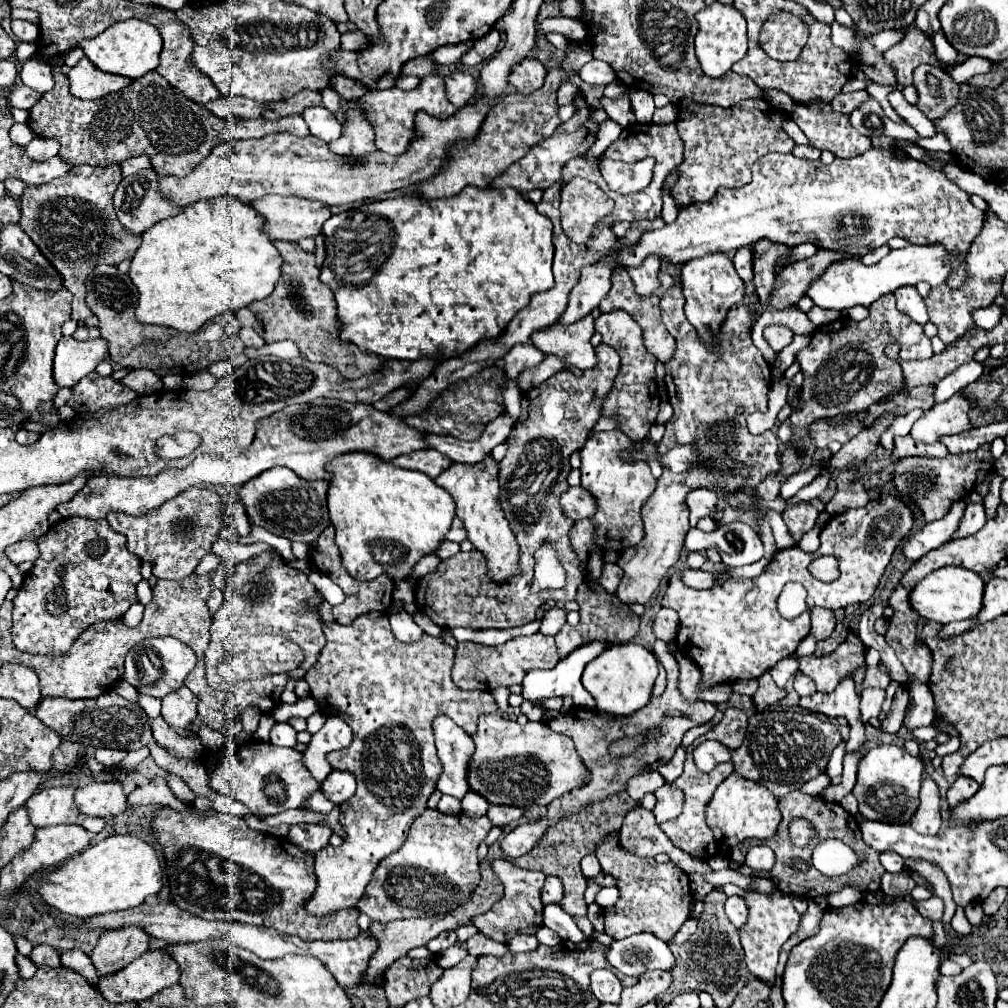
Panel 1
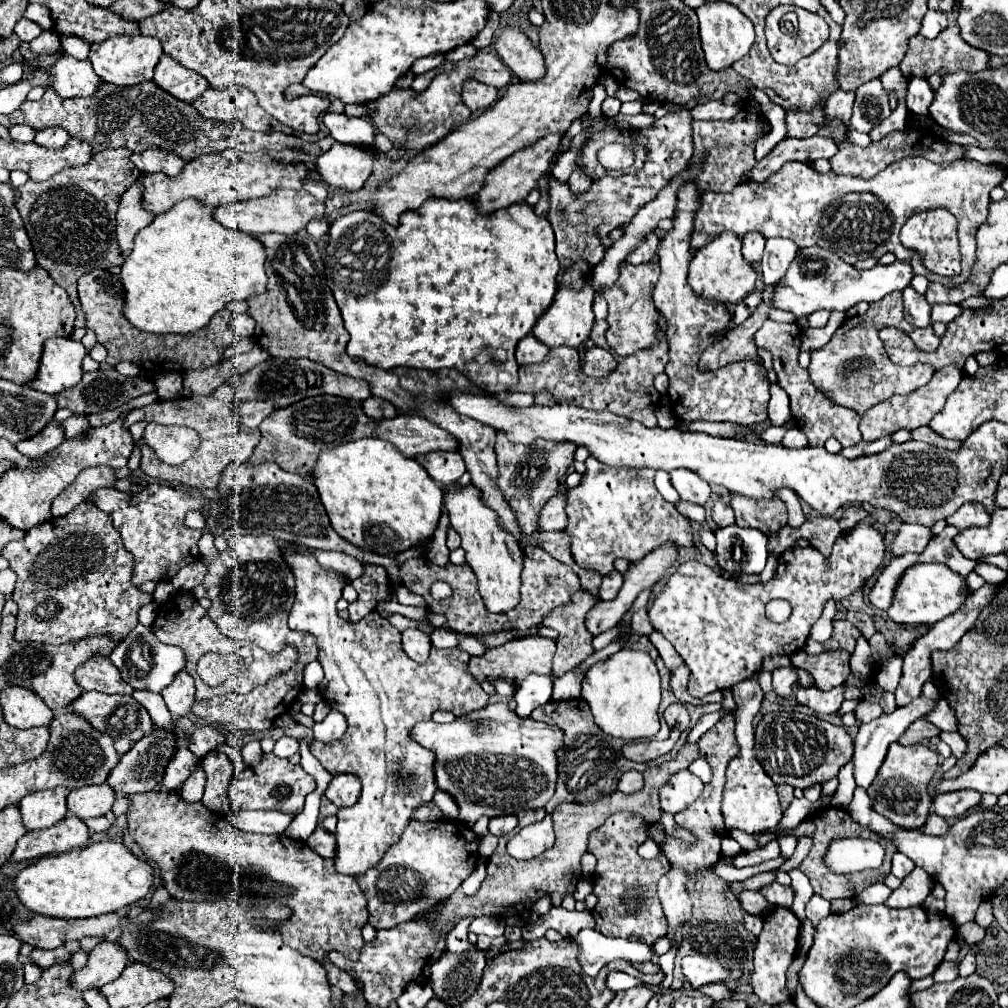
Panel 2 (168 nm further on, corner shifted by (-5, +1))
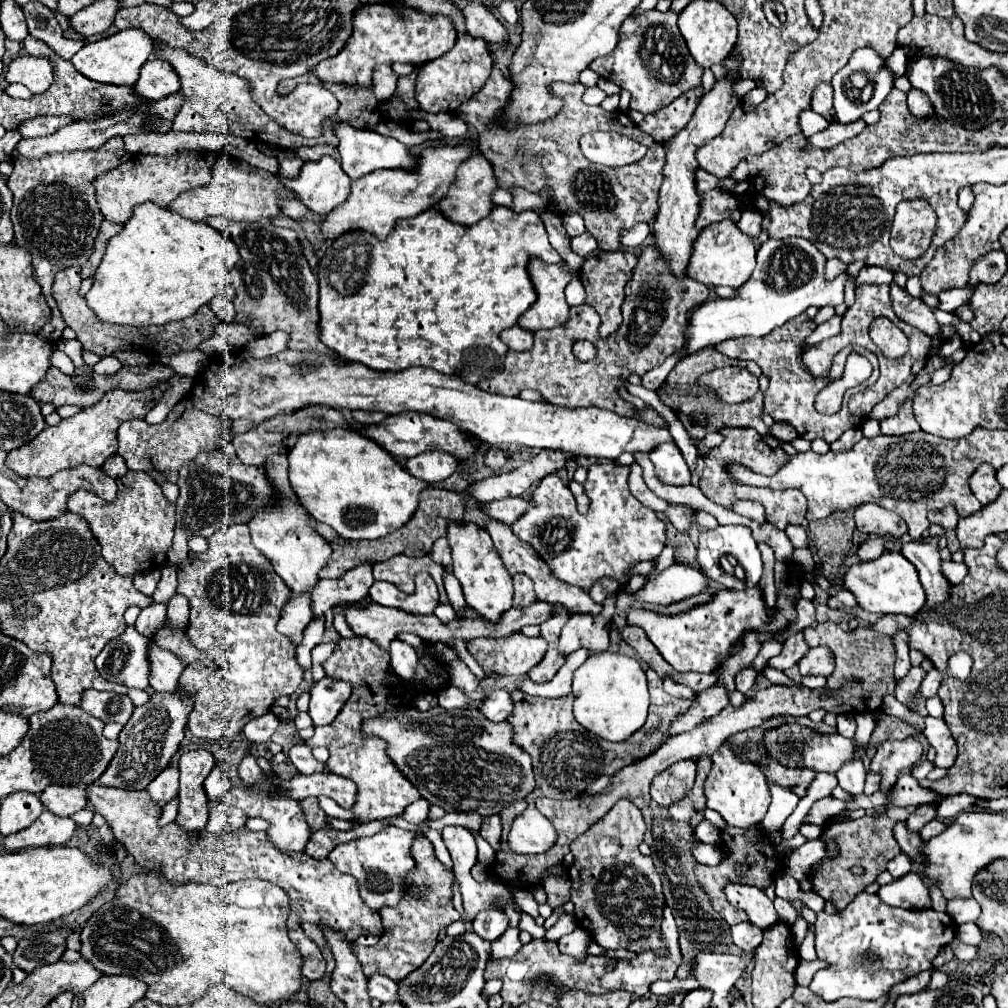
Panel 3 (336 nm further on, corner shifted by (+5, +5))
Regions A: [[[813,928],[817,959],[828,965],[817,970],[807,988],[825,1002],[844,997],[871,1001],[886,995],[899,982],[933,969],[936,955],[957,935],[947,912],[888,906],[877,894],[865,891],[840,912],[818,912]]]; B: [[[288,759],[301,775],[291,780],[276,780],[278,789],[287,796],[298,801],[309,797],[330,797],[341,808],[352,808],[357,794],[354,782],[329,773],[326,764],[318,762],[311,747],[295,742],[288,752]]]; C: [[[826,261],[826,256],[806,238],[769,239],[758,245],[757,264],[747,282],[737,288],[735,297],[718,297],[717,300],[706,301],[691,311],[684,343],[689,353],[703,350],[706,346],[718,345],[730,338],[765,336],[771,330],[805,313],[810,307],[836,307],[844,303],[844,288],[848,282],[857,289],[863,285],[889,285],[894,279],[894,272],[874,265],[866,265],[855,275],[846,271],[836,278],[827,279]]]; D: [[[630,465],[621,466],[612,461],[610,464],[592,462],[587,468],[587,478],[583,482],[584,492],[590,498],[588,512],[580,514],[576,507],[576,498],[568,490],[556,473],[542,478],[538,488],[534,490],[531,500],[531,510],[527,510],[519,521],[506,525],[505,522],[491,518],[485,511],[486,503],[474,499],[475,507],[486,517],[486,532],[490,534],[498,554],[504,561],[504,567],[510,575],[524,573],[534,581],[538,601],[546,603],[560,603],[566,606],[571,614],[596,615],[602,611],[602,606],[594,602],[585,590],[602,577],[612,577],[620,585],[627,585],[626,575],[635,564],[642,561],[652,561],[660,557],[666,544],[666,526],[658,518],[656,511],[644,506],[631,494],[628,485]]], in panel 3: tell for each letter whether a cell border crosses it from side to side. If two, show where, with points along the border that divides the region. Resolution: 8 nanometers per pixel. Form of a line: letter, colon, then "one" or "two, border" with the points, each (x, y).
A: one
B: two, border (328, 773), (315, 772), (301, 775)
C: one
D: two, border (511, 525), (513, 533), (526, 541), (557, 577), (577, 585), (584, 591)

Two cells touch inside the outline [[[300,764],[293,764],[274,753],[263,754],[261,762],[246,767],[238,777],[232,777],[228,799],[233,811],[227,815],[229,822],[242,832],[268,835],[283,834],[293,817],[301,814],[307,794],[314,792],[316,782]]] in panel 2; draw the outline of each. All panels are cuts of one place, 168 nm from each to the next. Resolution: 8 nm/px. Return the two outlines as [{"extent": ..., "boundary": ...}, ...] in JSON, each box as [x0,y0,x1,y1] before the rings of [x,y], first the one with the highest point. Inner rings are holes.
[{"extent":[228,753,316,817],"boundary":[[[265,753],[256,767],[246,767],[238,777],[232,777],[228,787],[228,799],[233,811],[277,811],[296,817],[302,813],[307,794],[311,794],[316,788],[312,777],[300,764],[278,758],[274,753]]]},{"extent":[229,811,292,835],"boundary":[[[231,811],[229,822],[242,832],[260,833],[268,835],[283,834],[292,822],[292,815],[277,811]]]}]

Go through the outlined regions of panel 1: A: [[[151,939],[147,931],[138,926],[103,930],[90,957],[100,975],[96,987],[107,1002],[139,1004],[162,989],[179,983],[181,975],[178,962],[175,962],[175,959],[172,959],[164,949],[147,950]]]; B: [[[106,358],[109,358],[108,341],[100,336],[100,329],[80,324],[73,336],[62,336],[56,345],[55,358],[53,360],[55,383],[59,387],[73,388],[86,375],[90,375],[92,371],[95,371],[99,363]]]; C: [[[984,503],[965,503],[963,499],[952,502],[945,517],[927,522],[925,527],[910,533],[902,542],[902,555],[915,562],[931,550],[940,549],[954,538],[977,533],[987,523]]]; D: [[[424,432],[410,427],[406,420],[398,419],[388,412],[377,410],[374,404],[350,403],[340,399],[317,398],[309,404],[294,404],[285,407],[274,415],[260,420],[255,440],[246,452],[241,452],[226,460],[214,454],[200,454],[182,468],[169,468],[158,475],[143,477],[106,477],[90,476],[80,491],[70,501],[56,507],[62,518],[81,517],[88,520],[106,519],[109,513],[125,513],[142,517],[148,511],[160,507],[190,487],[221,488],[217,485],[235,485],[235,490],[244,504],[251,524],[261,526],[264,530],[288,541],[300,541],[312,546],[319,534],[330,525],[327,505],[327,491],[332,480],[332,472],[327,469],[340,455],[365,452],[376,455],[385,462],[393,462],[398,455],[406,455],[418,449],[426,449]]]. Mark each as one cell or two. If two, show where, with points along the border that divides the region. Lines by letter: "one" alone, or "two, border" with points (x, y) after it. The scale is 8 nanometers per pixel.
A: two, border (148, 950), (145, 950), (123, 968), (100, 976)
B: two, border (72, 336), (79, 340), (99, 337)
C: two, border (967, 505), (961, 521), (954, 537)
D: two, border (329, 481), (307, 480), (286, 466), (272, 466), (236, 489)

